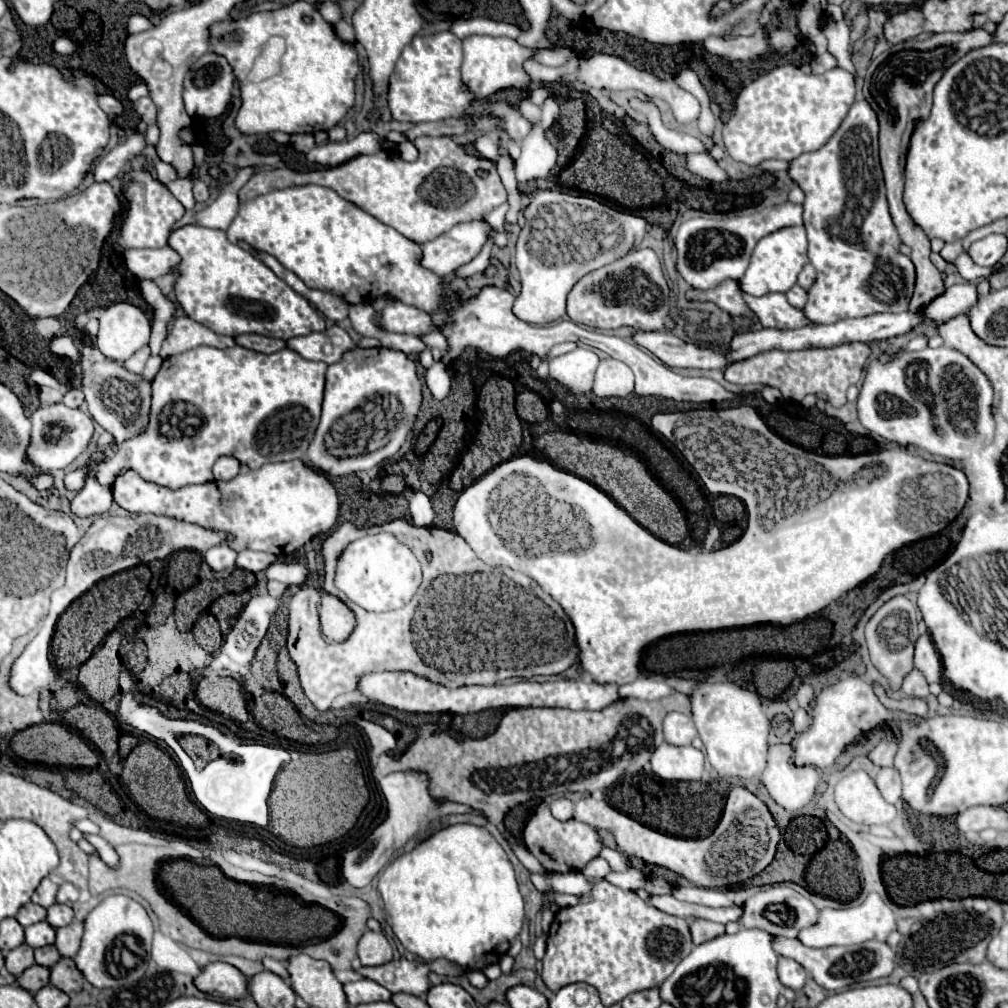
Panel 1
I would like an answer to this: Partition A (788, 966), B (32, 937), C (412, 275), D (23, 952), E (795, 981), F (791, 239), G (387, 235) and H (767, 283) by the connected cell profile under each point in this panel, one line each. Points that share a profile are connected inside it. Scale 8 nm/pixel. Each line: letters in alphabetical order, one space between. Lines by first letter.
A E
B
C G
D
F H

